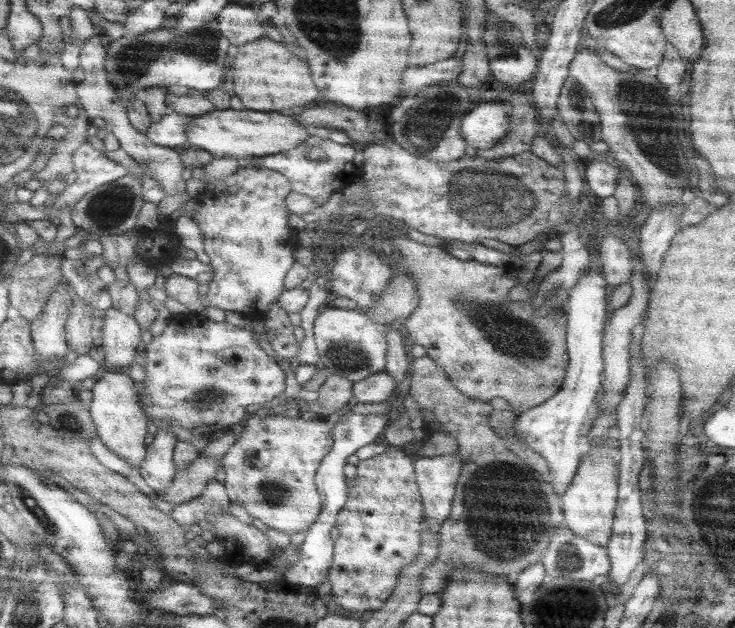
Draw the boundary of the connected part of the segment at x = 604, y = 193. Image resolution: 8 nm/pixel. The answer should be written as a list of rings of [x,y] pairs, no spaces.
[[[587,160],[584,179],[588,184],[590,193],[599,199],[608,198],[614,195],[618,176],[625,172],[622,168],[616,168],[603,160]]]

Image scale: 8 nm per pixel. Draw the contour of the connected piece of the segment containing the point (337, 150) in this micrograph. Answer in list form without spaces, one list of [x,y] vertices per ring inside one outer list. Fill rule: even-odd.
[[[311,135],[302,144],[298,144],[296,148],[279,153],[282,160],[282,176],[286,176],[290,182],[291,192],[310,196],[316,202],[317,207],[323,207],[332,194],[344,192],[346,188],[359,179],[360,168],[354,163],[354,156],[357,151],[358,148],[354,148],[352,144],[341,145],[330,139],[321,139],[316,135]],[[310,148],[322,148],[326,154],[326,160],[317,162],[306,158],[304,152]]]

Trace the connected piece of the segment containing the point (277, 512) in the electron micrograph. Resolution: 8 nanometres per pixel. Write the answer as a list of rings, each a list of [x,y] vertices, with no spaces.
[[[251,412],[243,421],[243,431],[221,458],[226,473],[224,486],[232,504],[244,508],[268,528],[291,536],[305,532],[319,517],[321,496],[315,474],[333,446],[326,419],[304,420],[281,414],[259,417]]]

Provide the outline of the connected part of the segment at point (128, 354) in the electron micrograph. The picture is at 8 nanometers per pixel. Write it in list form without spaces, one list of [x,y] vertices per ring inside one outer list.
[[[116,308],[106,310],[106,316],[103,317],[102,350],[105,360],[101,366],[101,372],[128,372],[128,367],[136,364],[134,361],[136,353],[142,353],[143,347],[141,342],[141,326],[136,322],[133,315],[126,315]]]

